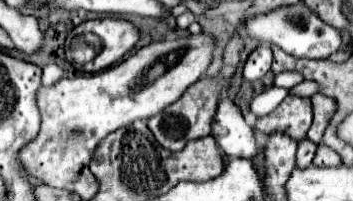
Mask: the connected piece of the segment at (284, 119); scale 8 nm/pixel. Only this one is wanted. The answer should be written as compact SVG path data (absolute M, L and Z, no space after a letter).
M287 95L275 111L257 119L255 129L263 131L263 133L283 131L283 133L291 135L295 141L301 141L301 139L305 139L307 129L311 127L311 119L313 119L311 101L307 97Z

